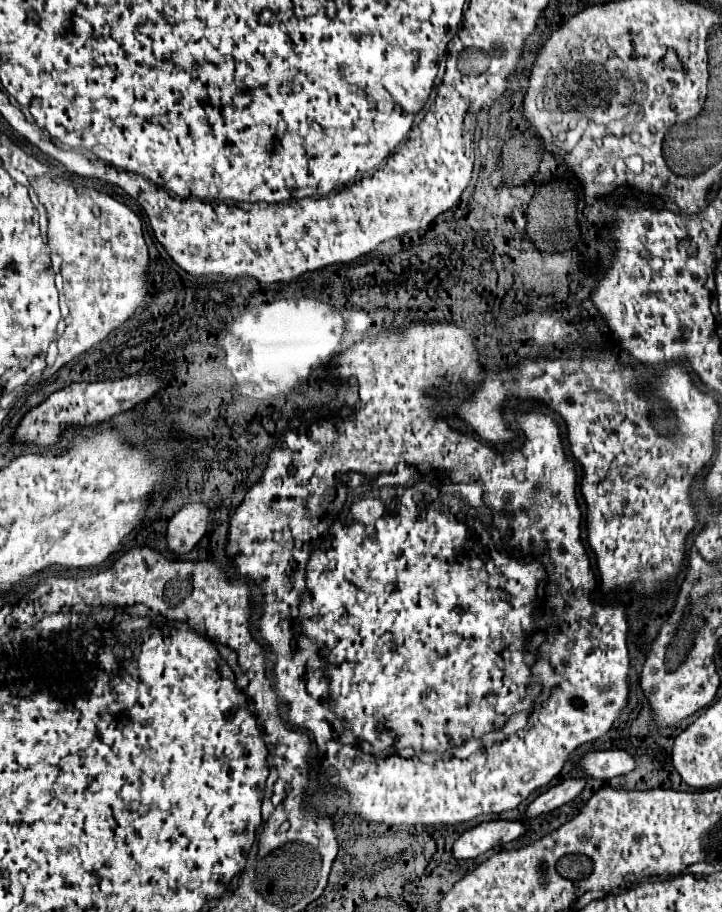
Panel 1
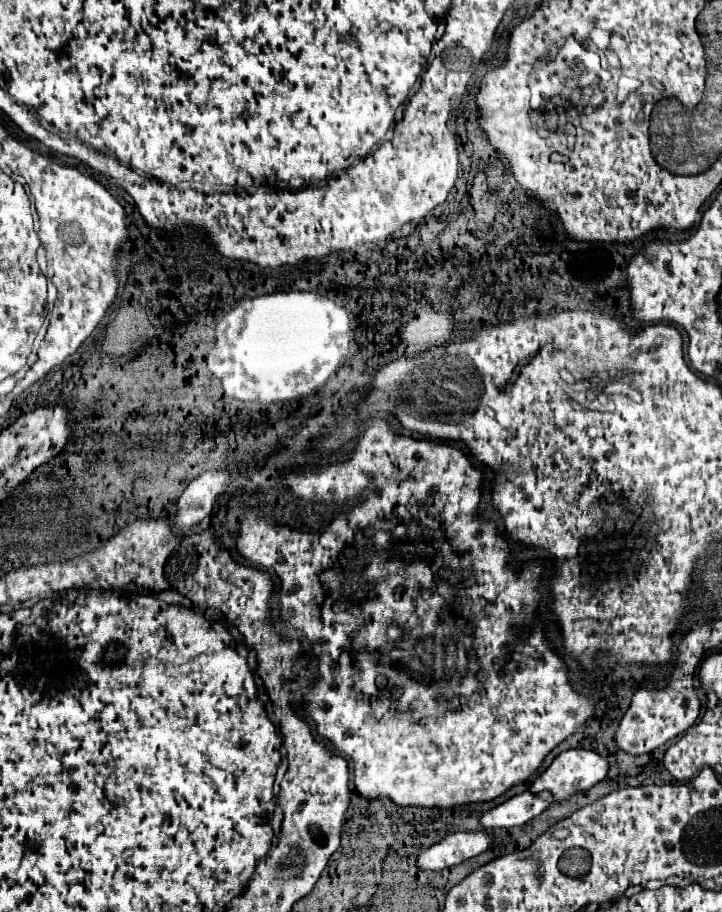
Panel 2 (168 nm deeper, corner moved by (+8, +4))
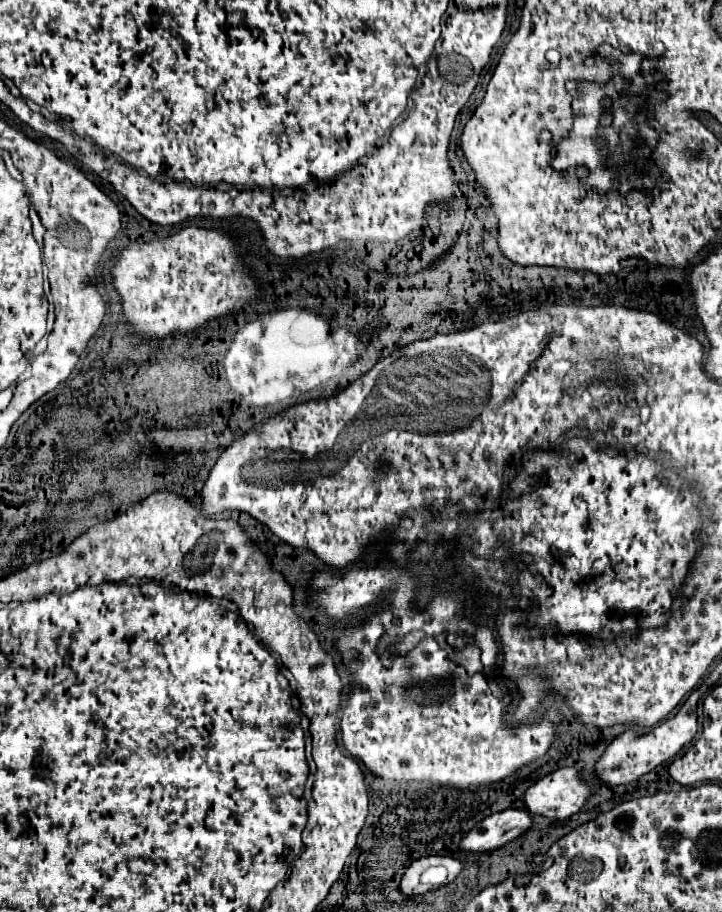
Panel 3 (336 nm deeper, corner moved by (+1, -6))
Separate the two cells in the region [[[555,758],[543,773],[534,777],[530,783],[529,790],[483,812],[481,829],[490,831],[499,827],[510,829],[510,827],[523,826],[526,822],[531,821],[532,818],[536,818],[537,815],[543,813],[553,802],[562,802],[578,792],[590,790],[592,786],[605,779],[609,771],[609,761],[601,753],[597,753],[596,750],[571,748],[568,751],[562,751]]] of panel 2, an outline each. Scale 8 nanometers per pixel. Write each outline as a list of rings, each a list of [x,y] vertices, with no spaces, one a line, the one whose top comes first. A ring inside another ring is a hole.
[[[571,748],[568,751],[562,751],[555,758],[543,773],[534,777],[529,786],[531,793],[550,791],[550,794],[553,796],[553,802],[562,802],[578,792],[590,790],[592,786],[605,779],[609,771],[609,761],[601,753],[597,753],[596,750]]]
[[[529,790],[524,791],[524,793],[504,801],[501,805],[494,806],[483,812],[481,816],[481,829],[490,831],[499,827],[510,829],[510,827],[523,826],[526,822],[531,821],[532,818],[536,818],[537,815],[543,813],[551,804],[553,804],[553,796],[550,794],[550,791],[542,791],[541,793],[531,793]]]

